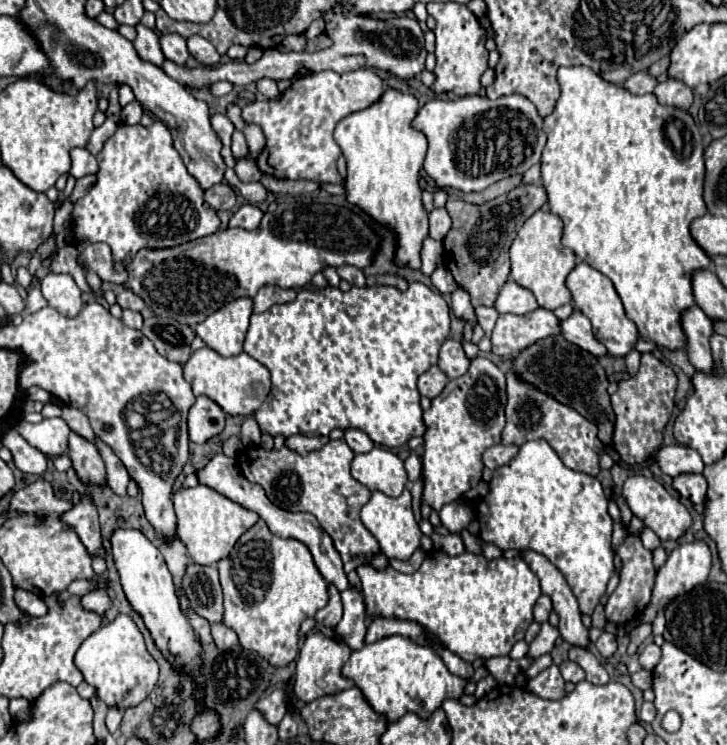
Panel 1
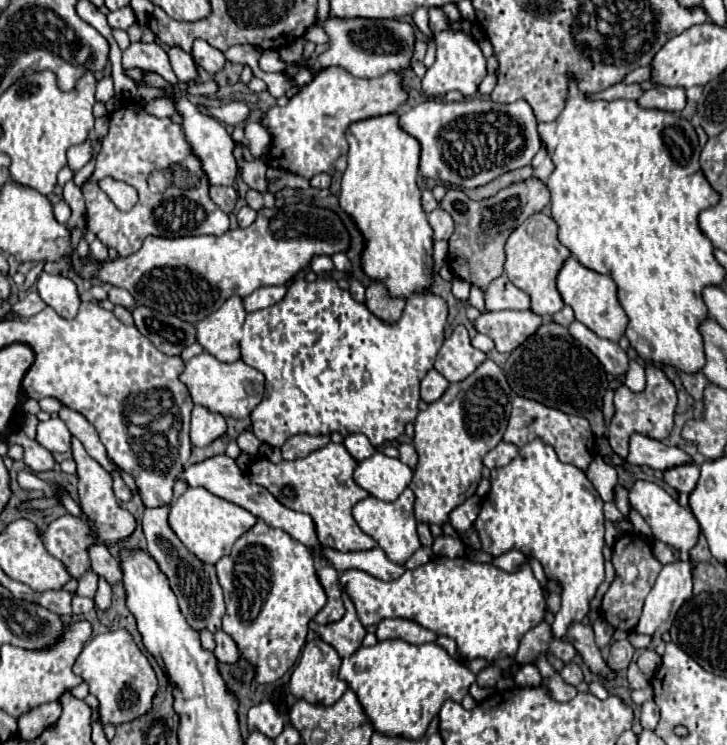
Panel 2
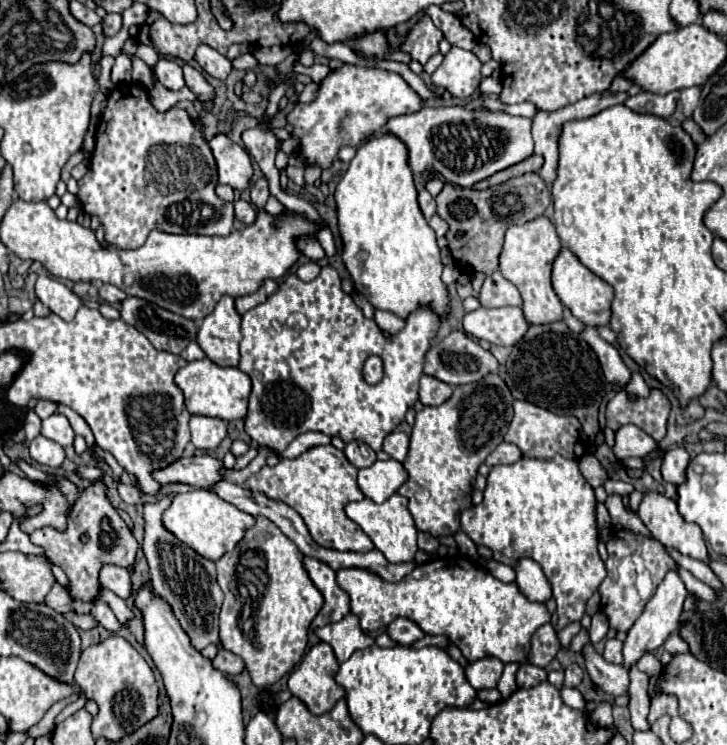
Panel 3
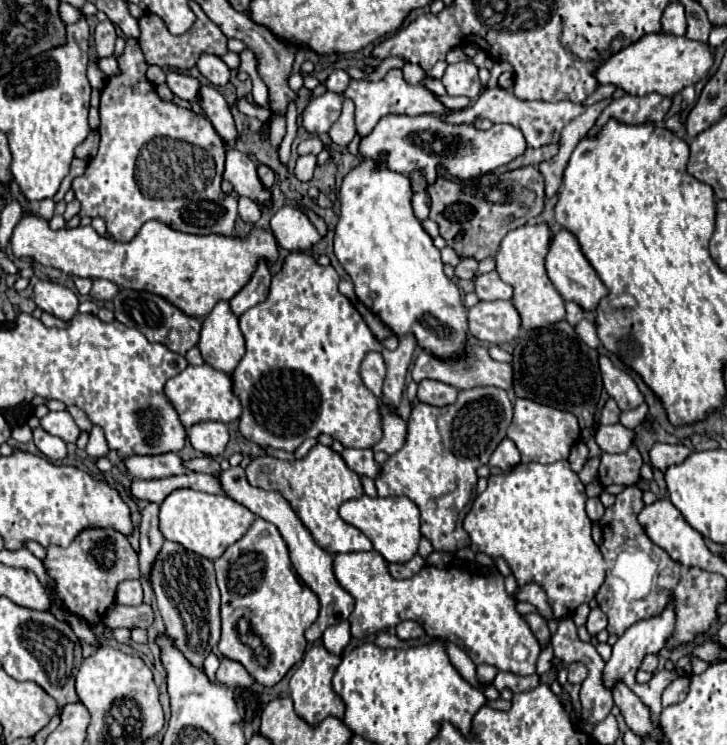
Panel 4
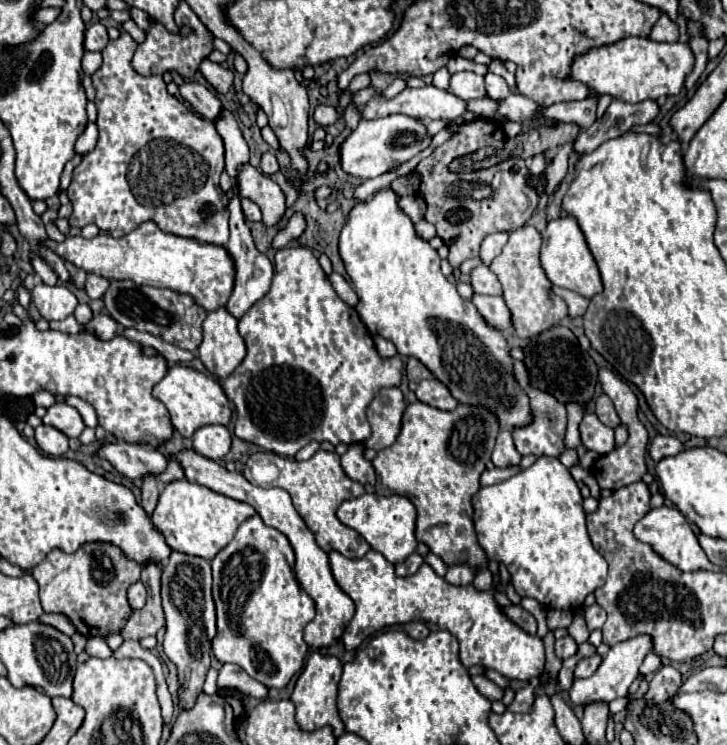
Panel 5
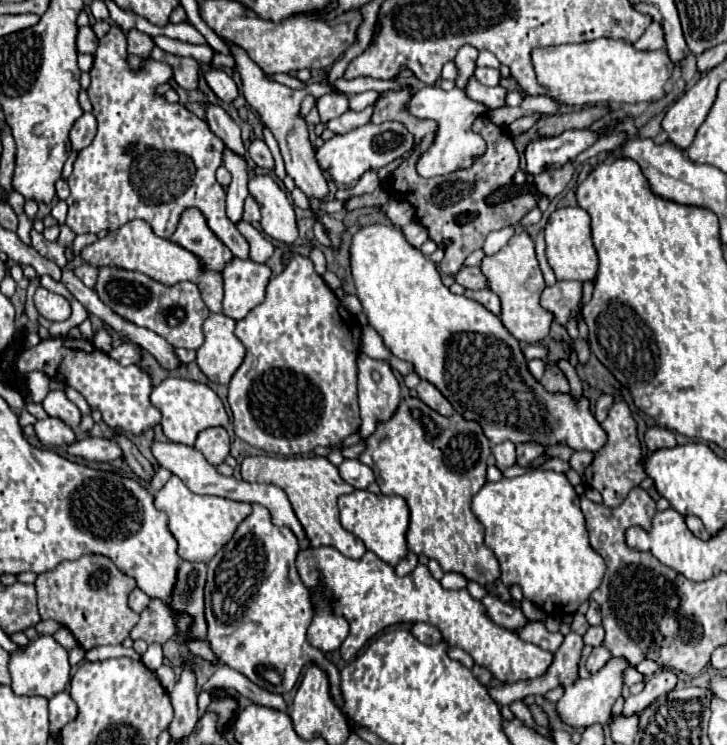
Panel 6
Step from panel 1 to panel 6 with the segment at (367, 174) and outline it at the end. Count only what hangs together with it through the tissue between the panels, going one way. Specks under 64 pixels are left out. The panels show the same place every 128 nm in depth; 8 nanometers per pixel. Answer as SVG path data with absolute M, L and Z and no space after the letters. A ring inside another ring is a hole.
M376 222L362 226L350 240L350 268L356 284L356 296L362 302L362 312L368 324L382 336L388 350L400 360L414 364L420 378L432 382L468 420L476 420L492 444L500 440L528 442L536 440L540 444L552 446L566 442L574 450L598 452L606 444L606 432L596 422L590 412L586 398L576 402L570 394L552 396L532 378L526 368L526 358L518 346L518 340L504 328L502 320L488 312L482 304L452 294L440 280L436 264L424 256L418 248L408 244L402 228L390 222Z

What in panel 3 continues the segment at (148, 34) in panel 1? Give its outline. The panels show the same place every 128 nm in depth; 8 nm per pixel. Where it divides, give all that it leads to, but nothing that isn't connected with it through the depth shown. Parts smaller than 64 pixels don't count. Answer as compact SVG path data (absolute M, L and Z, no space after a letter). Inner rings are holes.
M120 54L116 58L114 68L112 68L112 82L114 84L130 82L130 72L132 72L132 58L130 58L130 54ZM158 58L154 72L160 80L162 86L166 86L168 90L180 90L184 88L184 76L182 76L182 66L176 60L170 58Z

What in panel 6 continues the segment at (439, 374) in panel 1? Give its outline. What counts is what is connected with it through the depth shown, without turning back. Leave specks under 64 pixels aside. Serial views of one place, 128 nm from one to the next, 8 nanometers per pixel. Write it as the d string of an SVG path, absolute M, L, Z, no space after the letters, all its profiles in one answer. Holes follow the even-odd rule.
M420 380L420 384L416 386L416 392L418 392L418 398L420 398L424 404L428 404L432 410L440 412L442 416L452 416L452 414L454 414L452 404L450 404L450 402L442 396L442 392L440 392L434 384L430 384L428 380Z

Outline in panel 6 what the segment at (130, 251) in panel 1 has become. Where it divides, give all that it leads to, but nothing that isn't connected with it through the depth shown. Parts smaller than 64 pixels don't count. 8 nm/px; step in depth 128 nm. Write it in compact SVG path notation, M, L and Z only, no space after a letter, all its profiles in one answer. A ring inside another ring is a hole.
M112 24L110 32L100 38L98 50L94 52L94 66L90 70L92 84L88 88L88 98L94 106L92 114L98 120L98 134L88 148L78 152L74 172L68 178L68 226L76 234L100 234L104 230L116 230L126 222L140 218L146 220L158 236L170 238L178 228L182 212L188 208L198 208L206 218L208 228L222 244L226 244L226 248L232 250L234 256L248 256L248 242L228 220L224 212L226 192L214 176L222 164L222 140L208 128L206 120L200 120L182 104L170 104L164 96L156 96L156 88L172 78L172 68L166 62L148 60L142 72L132 72L126 64L126 56L126 34L116 24Z

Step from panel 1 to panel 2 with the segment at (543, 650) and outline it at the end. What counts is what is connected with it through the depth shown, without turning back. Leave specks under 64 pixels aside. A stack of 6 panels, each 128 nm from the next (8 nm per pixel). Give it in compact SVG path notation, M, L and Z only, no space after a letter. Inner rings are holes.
M540 438L522 446L518 458L514 458L508 466L494 468L490 482L492 488L484 496L480 514L474 522L482 550L492 556L498 556L506 550L520 550L540 560L546 576L562 584L562 608L550 626L554 638L564 638L568 626L572 622L580 622L588 614L590 600L594 598L598 586L604 582L604 502L588 476L576 466L560 462L554 448Z

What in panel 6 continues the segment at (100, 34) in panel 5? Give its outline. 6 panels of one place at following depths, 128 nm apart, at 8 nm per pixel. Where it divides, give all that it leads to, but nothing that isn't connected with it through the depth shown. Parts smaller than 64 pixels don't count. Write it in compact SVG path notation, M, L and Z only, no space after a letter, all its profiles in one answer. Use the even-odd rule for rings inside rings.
M86 26L86 28L80 28L76 44L78 44L78 52L80 52L80 54L82 54L82 52L94 54L96 48L98 48L98 38L96 38L94 30L92 30L90 26Z

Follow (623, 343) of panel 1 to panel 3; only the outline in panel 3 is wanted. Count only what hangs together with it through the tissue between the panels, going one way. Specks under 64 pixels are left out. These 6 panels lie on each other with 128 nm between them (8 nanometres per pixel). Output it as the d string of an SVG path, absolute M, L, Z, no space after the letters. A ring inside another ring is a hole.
M562 248L560 256L554 262L552 268L552 284L554 292L558 294L560 302L572 310L572 314L586 326L598 328L598 326L608 326L610 316L612 316L612 298L614 298L614 288L610 288L608 282L598 278L594 272L590 272L568 248Z

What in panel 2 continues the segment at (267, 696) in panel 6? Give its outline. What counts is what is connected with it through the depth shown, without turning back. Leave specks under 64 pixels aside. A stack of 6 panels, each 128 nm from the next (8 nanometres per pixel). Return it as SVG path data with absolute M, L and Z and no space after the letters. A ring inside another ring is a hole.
M218 630L214 634L216 638L216 650L214 650L214 656L220 660L224 660L226 664L234 664L238 660L238 646L236 642L232 640L232 636L228 636L224 630Z

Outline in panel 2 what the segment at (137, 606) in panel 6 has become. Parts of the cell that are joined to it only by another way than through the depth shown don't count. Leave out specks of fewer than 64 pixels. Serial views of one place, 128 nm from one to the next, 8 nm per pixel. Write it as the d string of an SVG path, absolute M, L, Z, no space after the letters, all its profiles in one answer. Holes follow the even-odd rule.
M90 544L88 546L88 558L92 564L92 570L98 576L104 576L108 580L108 584L116 584L122 580L122 572L120 572L120 564L118 560L108 552L108 548L104 544Z

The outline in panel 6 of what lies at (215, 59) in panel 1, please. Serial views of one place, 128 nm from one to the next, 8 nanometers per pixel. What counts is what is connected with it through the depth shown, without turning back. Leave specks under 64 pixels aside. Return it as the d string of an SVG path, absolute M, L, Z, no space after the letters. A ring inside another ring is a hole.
M212 68L212 70L208 70L208 72L204 74L204 78L206 78L208 86L214 90L214 94L216 94L220 100L232 102L232 100L238 96L238 88L236 88L232 76L228 76L224 70Z

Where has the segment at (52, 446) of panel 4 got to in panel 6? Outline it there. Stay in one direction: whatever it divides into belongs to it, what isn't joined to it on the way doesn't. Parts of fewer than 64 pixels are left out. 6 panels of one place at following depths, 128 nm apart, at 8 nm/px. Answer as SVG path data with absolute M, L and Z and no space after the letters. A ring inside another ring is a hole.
M44 418L36 422L36 438L42 442L42 446L70 446L76 442L74 430L68 428L62 420L56 418Z

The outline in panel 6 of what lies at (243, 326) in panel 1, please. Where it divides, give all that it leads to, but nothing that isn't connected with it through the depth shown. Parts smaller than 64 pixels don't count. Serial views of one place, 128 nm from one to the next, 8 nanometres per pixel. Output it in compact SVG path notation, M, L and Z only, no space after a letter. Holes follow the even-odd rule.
M210 314L204 322L204 344L198 348L196 362L208 380L228 384L244 360L244 344L234 336L234 320L226 314Z

